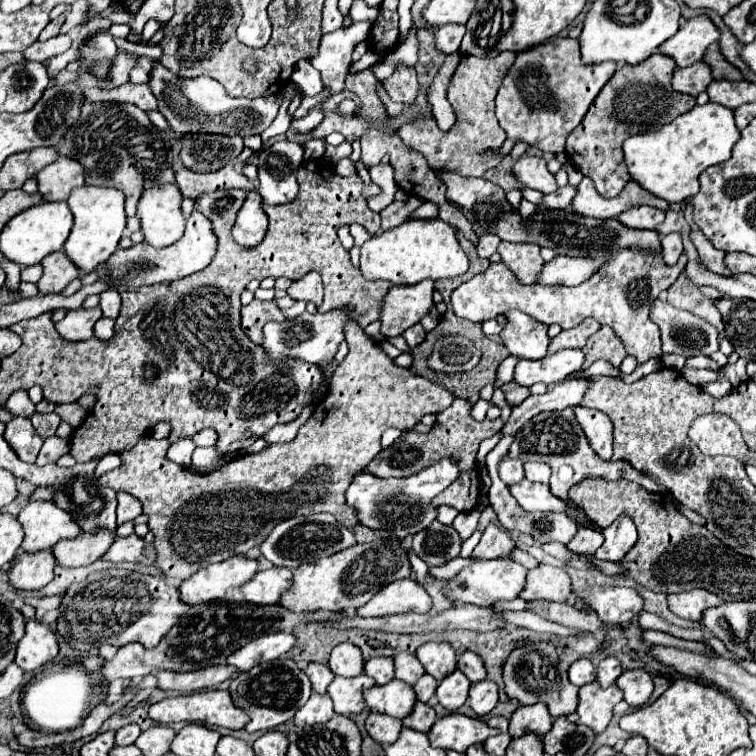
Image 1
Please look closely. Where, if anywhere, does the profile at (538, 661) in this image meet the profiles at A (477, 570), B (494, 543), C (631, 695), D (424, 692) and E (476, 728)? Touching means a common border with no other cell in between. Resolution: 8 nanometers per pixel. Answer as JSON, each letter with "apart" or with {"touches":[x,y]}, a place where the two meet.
{"A":"apart","B":"apart","C":"apart","D":"apart","E":"apart"}

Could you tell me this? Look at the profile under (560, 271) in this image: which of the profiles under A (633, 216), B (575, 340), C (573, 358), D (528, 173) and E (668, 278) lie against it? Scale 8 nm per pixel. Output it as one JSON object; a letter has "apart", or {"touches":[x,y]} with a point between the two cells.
{"A":"apart","B":"apart","C":"apart","D":"apart","E":{"touches":[572,285]}}

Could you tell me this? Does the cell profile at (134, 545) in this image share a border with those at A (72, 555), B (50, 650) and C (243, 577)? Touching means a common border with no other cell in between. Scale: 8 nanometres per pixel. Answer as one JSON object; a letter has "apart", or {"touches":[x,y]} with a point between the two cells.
{"A":{"touches":[110,546]},"B":"apart","C":"apart"}

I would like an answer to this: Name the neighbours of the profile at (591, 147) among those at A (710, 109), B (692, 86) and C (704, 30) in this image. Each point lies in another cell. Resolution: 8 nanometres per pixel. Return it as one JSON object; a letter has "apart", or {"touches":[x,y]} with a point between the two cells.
{"A":{"touches":[647,131]},"B":{"touches":[676,90]},"C":{"touches":[669,56]}}

